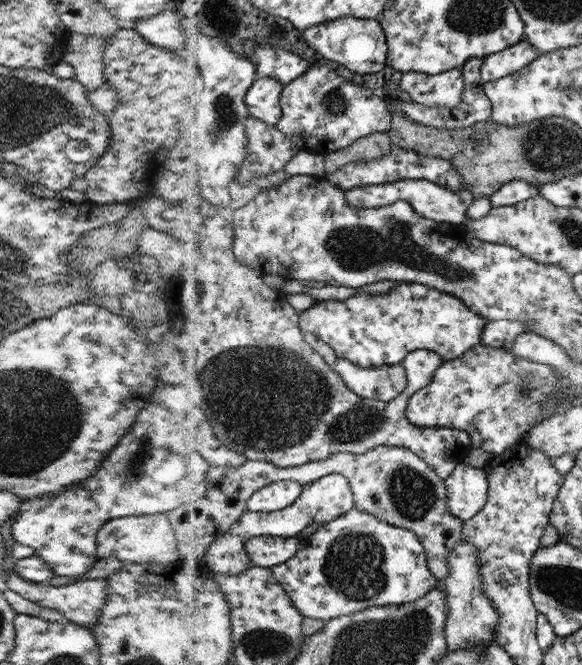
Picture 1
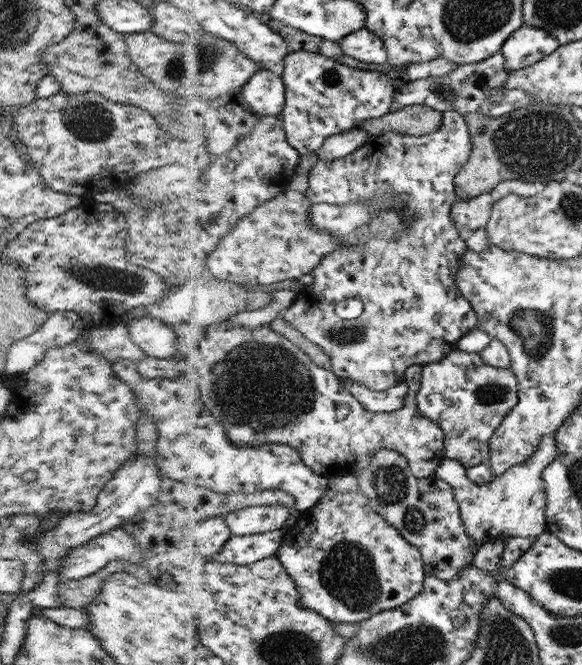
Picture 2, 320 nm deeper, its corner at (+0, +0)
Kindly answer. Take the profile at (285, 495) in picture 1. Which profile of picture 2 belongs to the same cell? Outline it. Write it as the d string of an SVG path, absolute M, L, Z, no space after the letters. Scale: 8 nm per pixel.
M277 504L276 506L251 506L224 517L233 535L247 536L281 529L291 513L291 508Z

